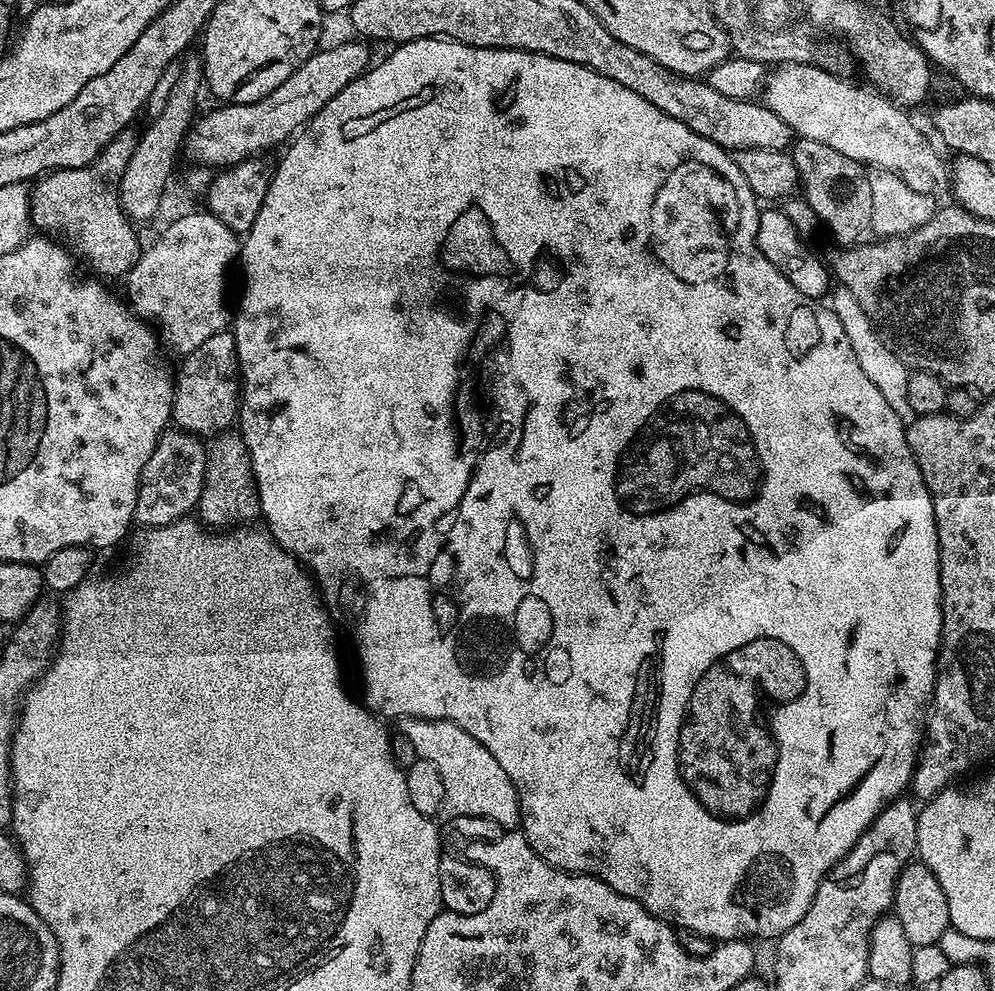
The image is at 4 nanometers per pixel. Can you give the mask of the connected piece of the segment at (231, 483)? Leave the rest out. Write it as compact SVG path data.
M232 430L217 433L207 443L205 452L207 466L198 505L199 519L212 530L228 530L255 521L252 519L260 516L260 501L256 498L249 450L242 437Z

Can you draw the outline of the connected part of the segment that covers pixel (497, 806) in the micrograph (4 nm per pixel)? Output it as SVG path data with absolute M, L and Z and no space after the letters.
M401 717L399 733L410 740L417 758L432 762L444 783L443 813L450 818L474 816L492 819L503 828L519 823L520 801L506 770L484 744L449 720Z

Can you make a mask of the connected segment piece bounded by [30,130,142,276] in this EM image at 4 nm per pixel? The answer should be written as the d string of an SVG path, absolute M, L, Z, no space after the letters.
M135 131L119 132L85 168L57 168L39 177L30 192L31 227L44 234L61 232L77 253L80 251L86 259L93 260L108 276L127 273L142 251L142 243L132 229L133 221L125 216L120 205L119 185L137 139Z

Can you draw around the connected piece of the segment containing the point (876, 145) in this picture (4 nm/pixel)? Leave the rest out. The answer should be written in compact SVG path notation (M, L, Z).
M815 63L779 65L763 81L763 104L774 110L797 137L822 142L822 146L830 146L859 164L897 172L912 190L939 193L939 188L949 183L949 165L904 113L907 111L879 91L839 80L824 68Z

